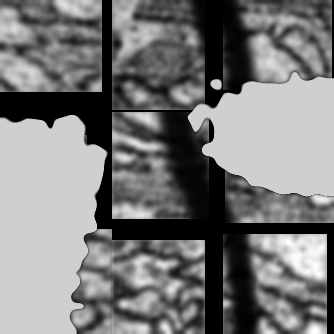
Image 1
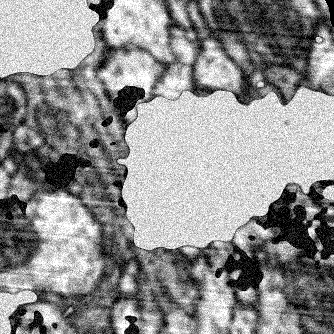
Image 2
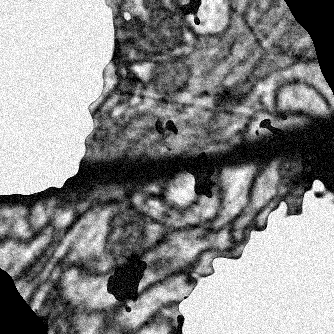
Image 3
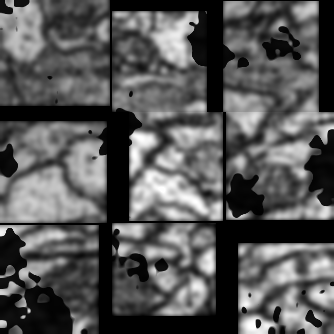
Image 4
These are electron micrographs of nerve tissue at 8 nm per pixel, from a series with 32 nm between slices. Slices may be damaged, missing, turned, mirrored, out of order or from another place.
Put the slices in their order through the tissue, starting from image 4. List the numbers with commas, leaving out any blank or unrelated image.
4, 2, 1, 3

